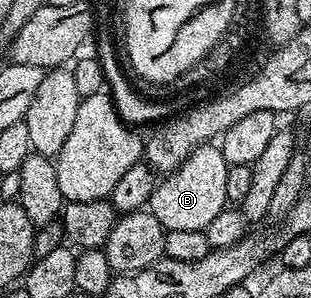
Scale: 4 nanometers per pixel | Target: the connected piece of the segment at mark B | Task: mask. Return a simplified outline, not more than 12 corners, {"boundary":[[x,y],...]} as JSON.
{"boundary":[[222,146],[189,153],[156,182],[164,232],[207,230],[228,206]]}

